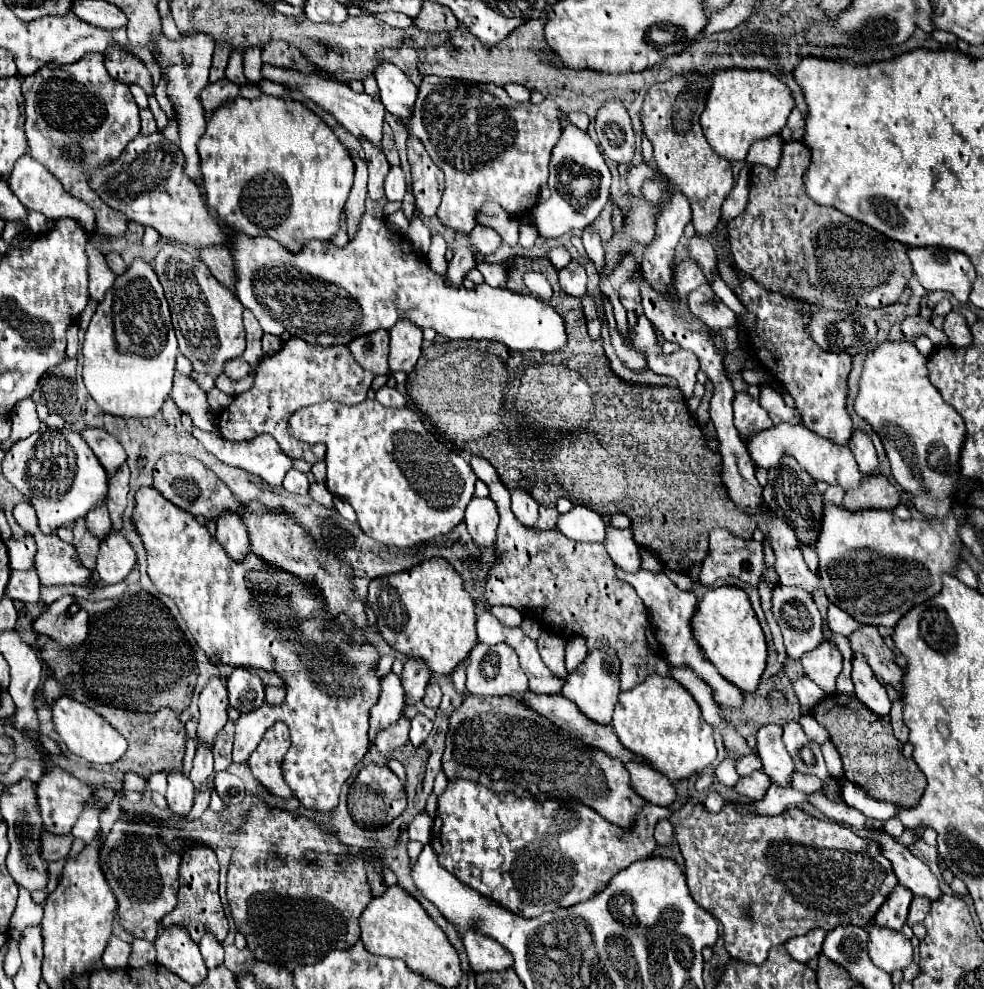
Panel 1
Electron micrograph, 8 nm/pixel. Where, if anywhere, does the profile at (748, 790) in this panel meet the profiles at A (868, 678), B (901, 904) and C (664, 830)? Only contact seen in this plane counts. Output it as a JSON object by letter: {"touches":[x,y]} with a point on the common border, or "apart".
{"A":"apart","B":"apart","C":"apart"}

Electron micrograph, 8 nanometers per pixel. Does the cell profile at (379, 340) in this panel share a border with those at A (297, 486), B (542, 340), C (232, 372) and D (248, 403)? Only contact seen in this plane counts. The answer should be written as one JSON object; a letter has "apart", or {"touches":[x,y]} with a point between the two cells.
{"A":"apart","B":{"touches":[367,333]},"C":"apart","D":{"touches":[356,362]}}

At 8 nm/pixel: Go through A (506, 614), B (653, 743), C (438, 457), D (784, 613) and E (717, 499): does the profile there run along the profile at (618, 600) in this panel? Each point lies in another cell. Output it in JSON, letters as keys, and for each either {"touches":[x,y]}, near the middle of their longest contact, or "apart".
{"A":{"touches":[508,606]},"B":{"touches":[644,679]},"C":{"touches":[472,469]},"D":"apart","E":{"touches":[494,468]}}

